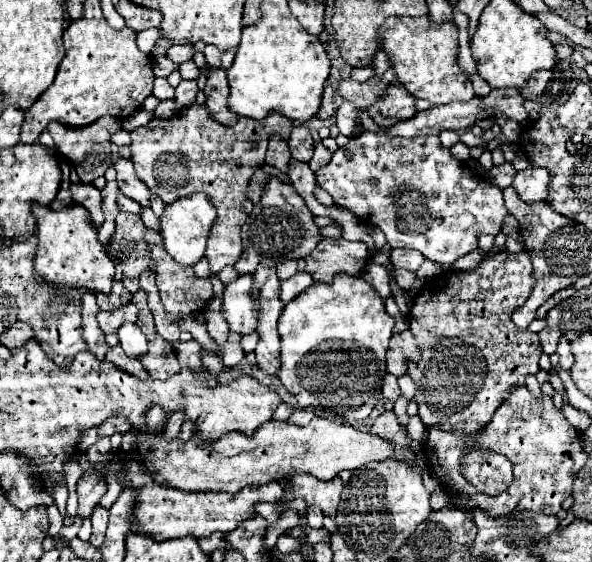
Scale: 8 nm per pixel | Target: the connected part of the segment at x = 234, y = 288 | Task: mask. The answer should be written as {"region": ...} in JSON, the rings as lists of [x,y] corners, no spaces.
{"region":[[[241,275],[233,283],[229,283],[225,287],[221,303],[221,315],[229,323],[229,329],[243,335],[257,329],[259,305],[251,293],[253,281],[253,275]]]}

